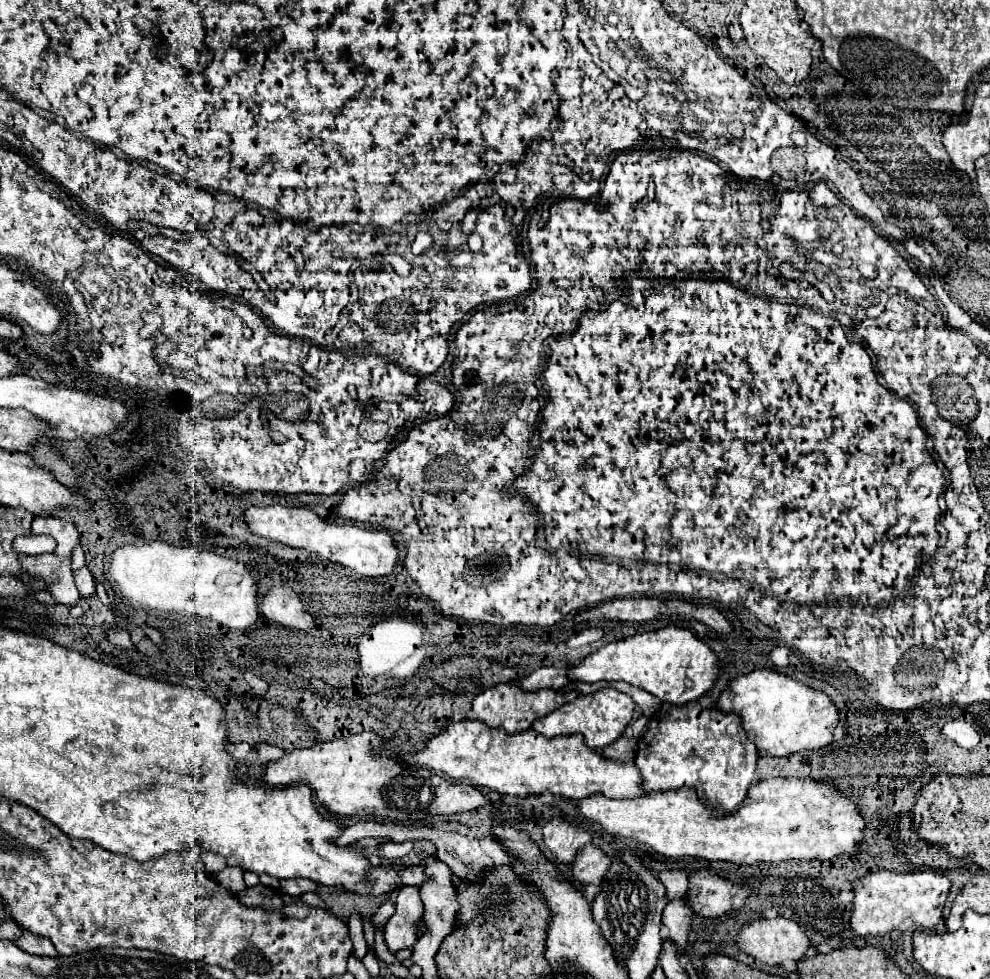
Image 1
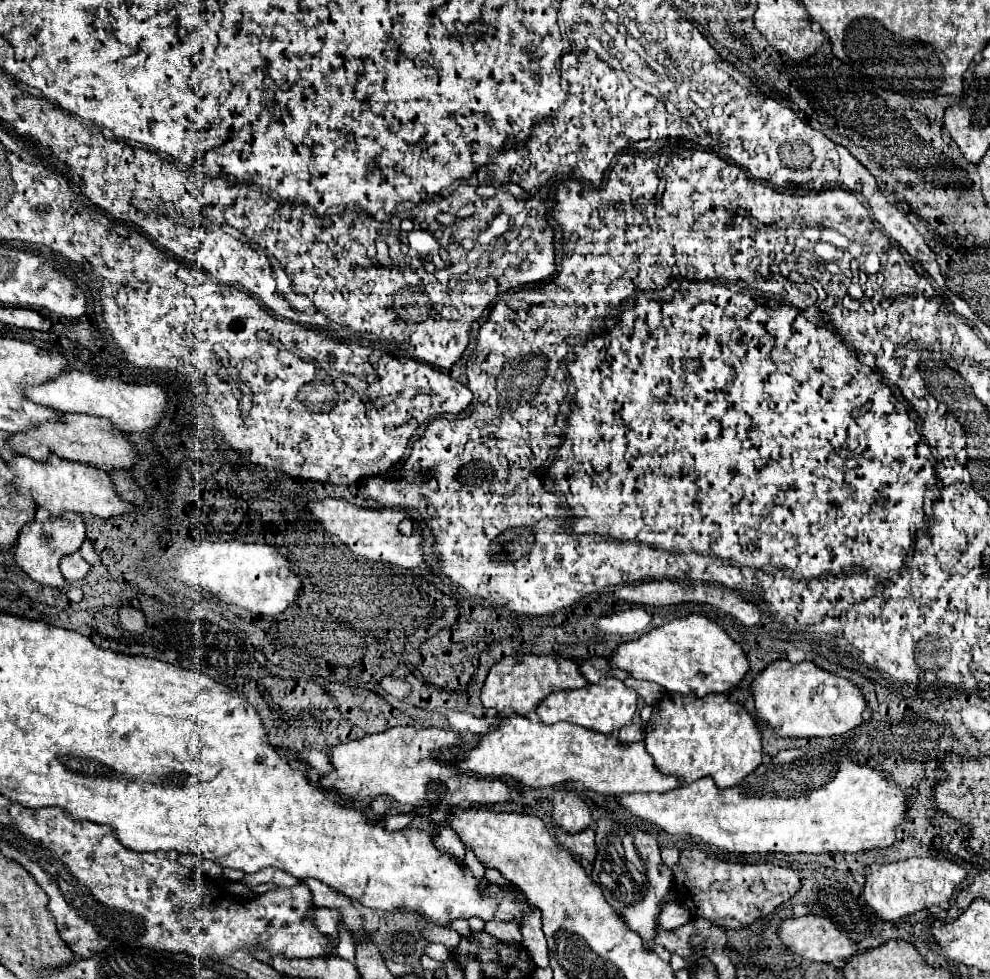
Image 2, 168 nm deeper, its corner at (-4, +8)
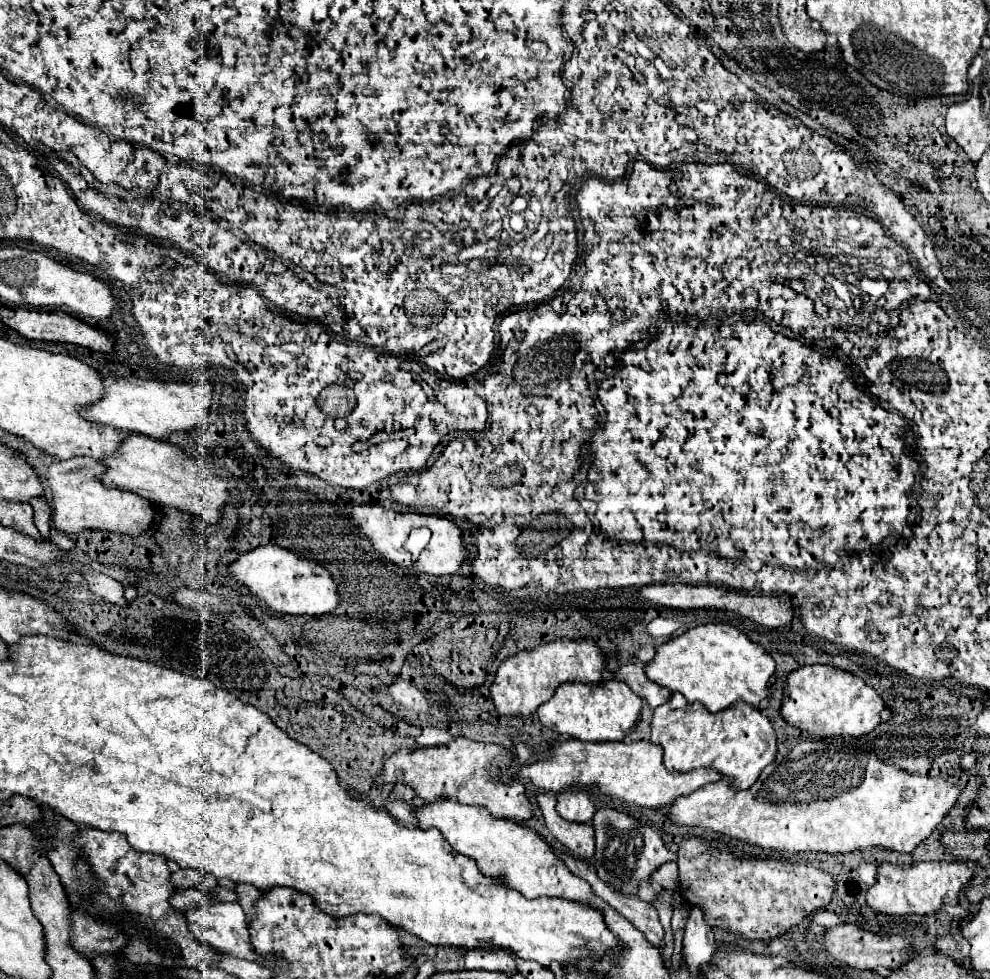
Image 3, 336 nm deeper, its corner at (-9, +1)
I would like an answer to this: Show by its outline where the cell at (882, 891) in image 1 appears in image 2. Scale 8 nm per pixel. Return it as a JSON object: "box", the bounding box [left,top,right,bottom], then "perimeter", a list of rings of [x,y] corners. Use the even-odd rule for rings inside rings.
{"box":[865,858,967,920],"perimeter":[[[909,858],[893,864],[871,864],[865,868],[865,900],[883,920],[899,920],[931,906],[947,910],[953,890],[965,880],[965,876],[967,872],[959,864],[937,858]]]}

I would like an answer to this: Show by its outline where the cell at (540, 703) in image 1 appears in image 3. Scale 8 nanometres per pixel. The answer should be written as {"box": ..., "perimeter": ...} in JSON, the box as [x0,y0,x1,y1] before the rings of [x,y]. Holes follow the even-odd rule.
{"box":[490,639,604,717],"perimeter":[[[558,639],[558,641],[538,645],[530,651],[520,651],[516,655],[508,657],[496,671],[496,679],[490,687],[490,697],[500,715],[530,717],[536,713],[536,709],[544,701],[548,701],[556,693],[556,689],[562,683],[566,683],[566,681],[598,683],[602,667],[604,667],[604,655],[590,639],[584,639],[584,641]]]}

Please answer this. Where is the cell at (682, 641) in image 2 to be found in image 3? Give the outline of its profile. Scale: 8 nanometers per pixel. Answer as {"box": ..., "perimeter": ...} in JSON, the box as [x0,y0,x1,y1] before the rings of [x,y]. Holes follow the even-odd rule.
{"box":[646,623,774,713],"perimeter":[[[706,623],[668,639],[656,647],[656,655],[646,663],[646,677],[660,687],[682,693],[686,701],[700,701],[716,713],[736,701],[758,705],[768,695],[768,679],[774,673],[774,659],[768,657],[742,631],[722,623]]]}

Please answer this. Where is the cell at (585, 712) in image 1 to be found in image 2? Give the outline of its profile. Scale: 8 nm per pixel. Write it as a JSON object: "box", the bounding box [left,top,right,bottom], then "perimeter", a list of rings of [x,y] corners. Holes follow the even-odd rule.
{"box":[537,678,637,734],"perimeter":[[[603,678],[597,684],[587,684],[585,688],[561,690],[561,692],[549,694],[537,706],[537,716],[541,718],[543,724],[555,724],[565,720],[601,734],[615,734],[619,732],[619,728],[631,724],[635,706],[637,706],[637,692],[633,688],[627,688],[617,678]]]}

